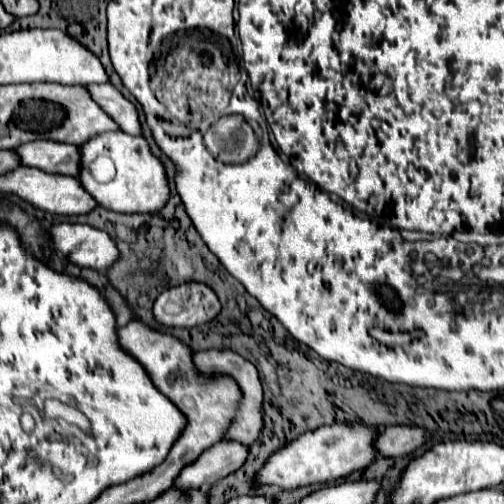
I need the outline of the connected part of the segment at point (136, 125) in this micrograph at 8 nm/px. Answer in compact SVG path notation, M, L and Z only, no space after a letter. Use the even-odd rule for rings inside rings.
M90 83L84 87L88 87L92 99L96 99L100 107L104 107L106 115L114 119L120 131L128 135L140 135L140 121L138 121L136 107L130 101L126 101L116 87L112 87L110 83L102 83L102 85Z

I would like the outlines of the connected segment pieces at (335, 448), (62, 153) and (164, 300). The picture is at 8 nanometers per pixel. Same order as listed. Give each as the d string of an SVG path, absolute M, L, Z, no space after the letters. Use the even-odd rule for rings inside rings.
M334 423L332 427L320 427L316 431L308 431L298 439L292 439L288 447L280 447L268 457L264 469L256 473L256 485L268 485L282 491L292 491L296 487L306 487L314 483L326 483L342 479L354 471L366 469L374 459L376 451L372 451L374 429L364 423Z
M32 141L14 149L22 167L36 167L46 173L72 175L80 169L80 151L76 145L56 141Z
M184 283L166 289L154 301L152 313L164 327L188 329L212 321L220 311L216 293L202 283Z

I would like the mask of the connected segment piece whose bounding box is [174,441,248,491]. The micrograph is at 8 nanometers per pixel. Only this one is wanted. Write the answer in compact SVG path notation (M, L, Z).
M220 441L212 447L208 447L208 451L202 451L200 457L192 463L188 463L188 467L184 467L180 471L180 475L176 477L174 489L178 491L188 491L188 489L208 489L212 487L212 483L218 483L220 479L224 479L228 473L236 471L248 455L248 447L234 443L234 441Z

